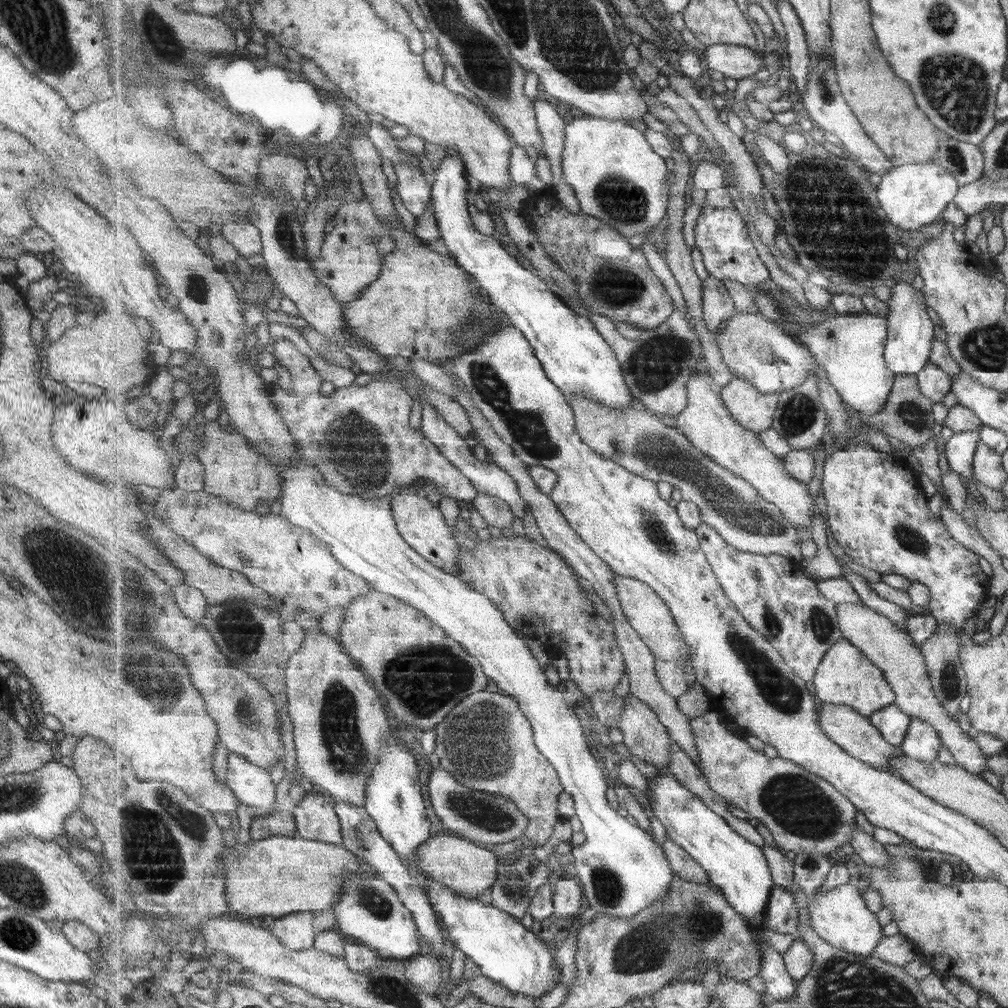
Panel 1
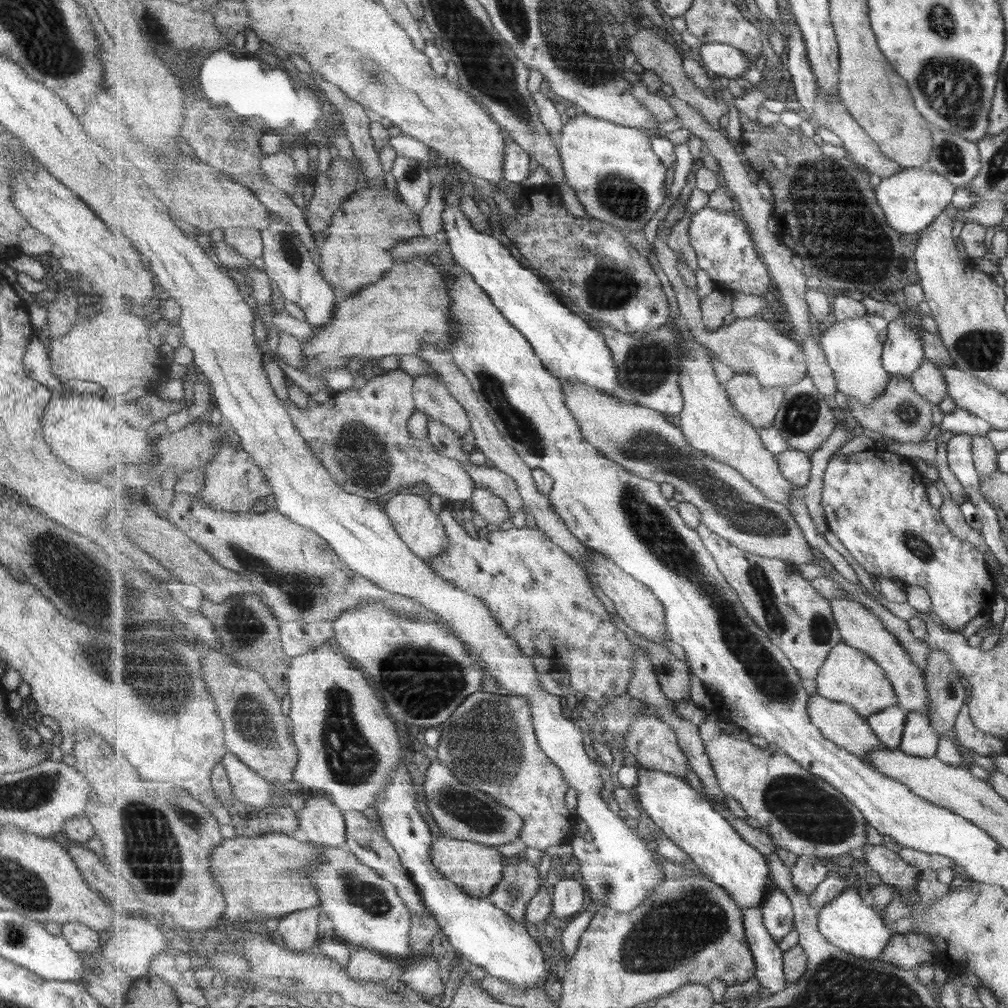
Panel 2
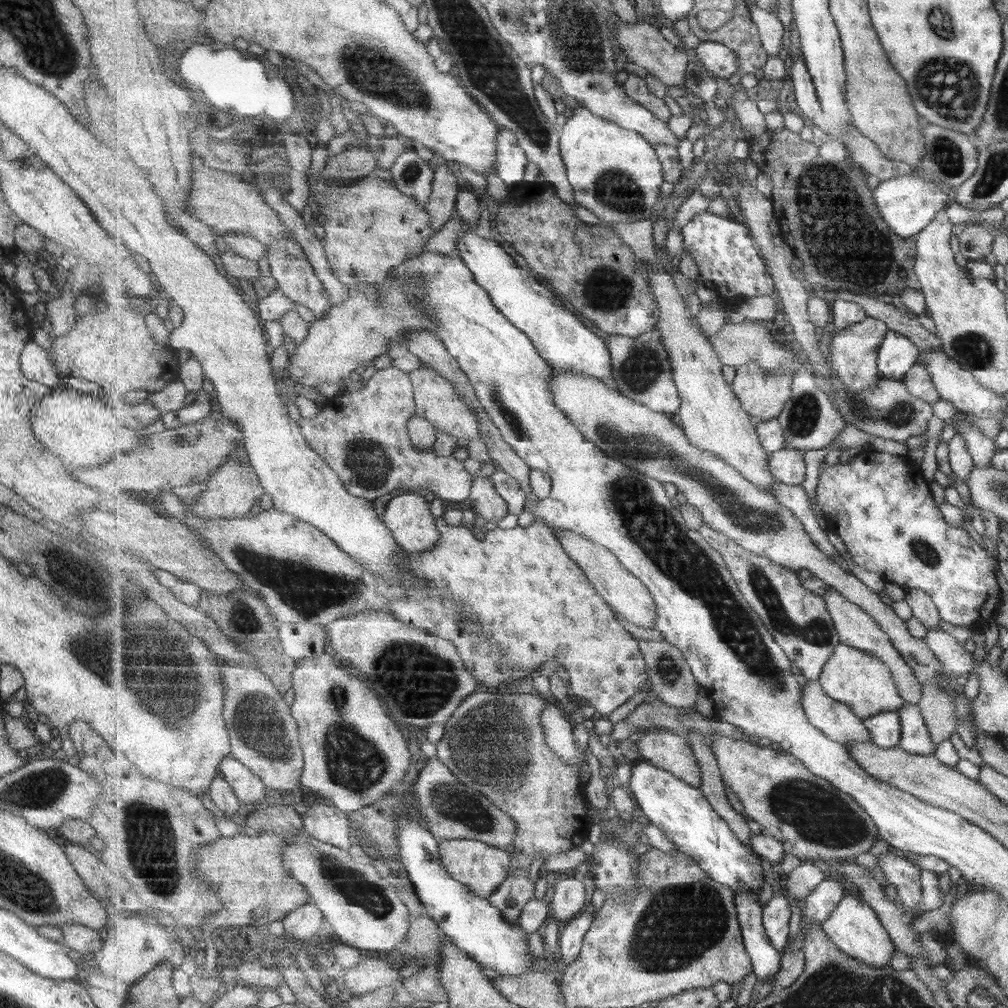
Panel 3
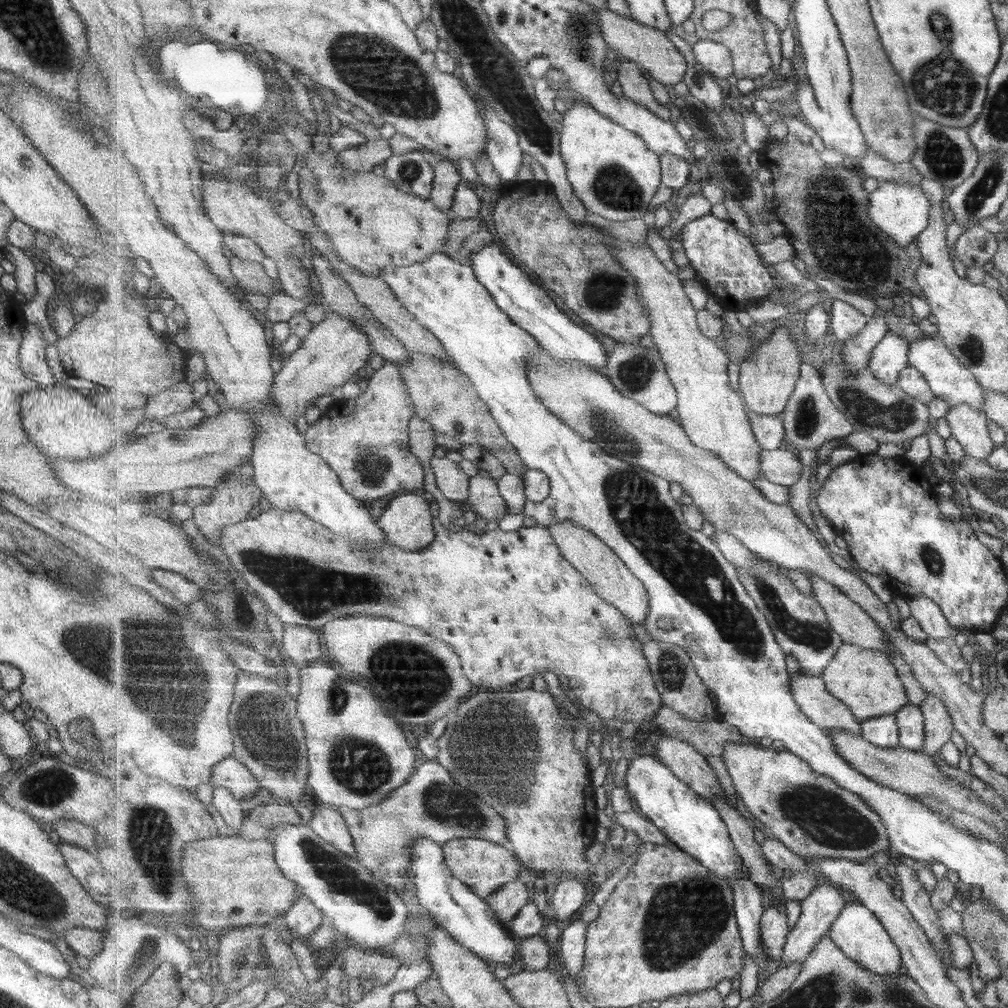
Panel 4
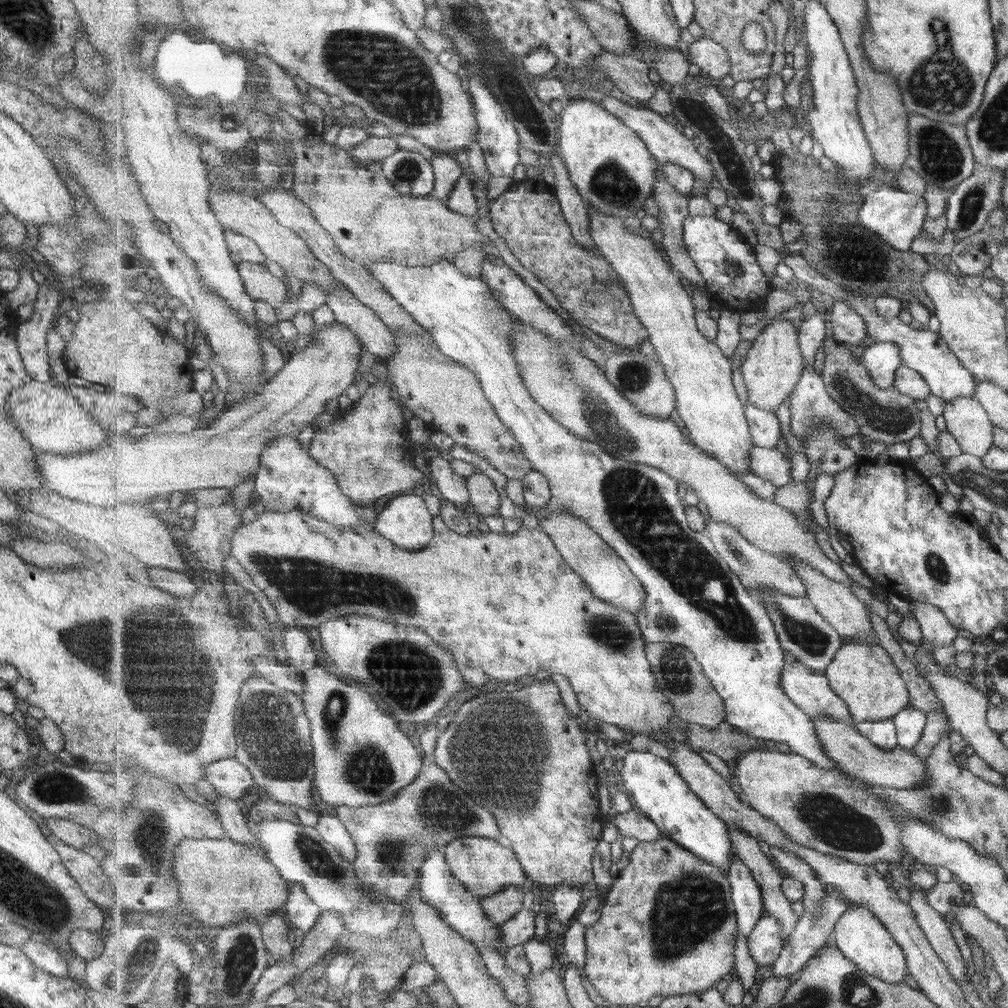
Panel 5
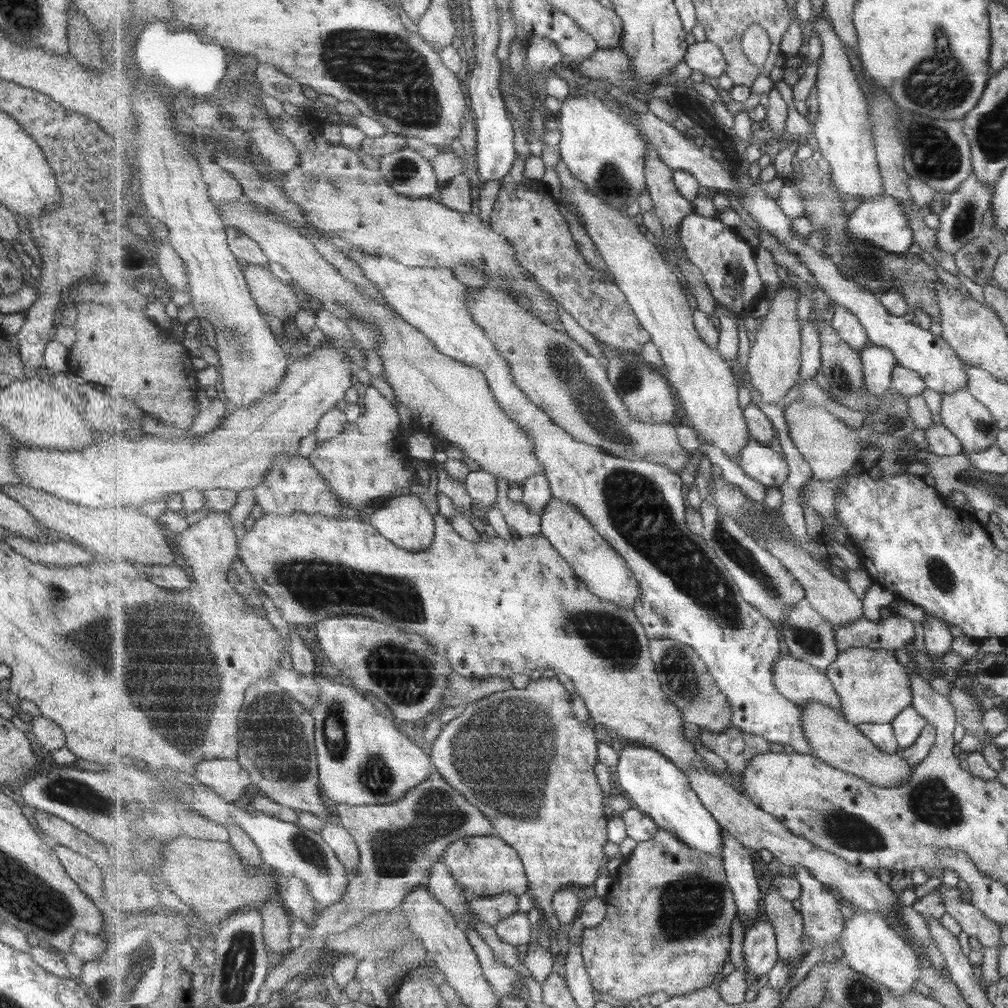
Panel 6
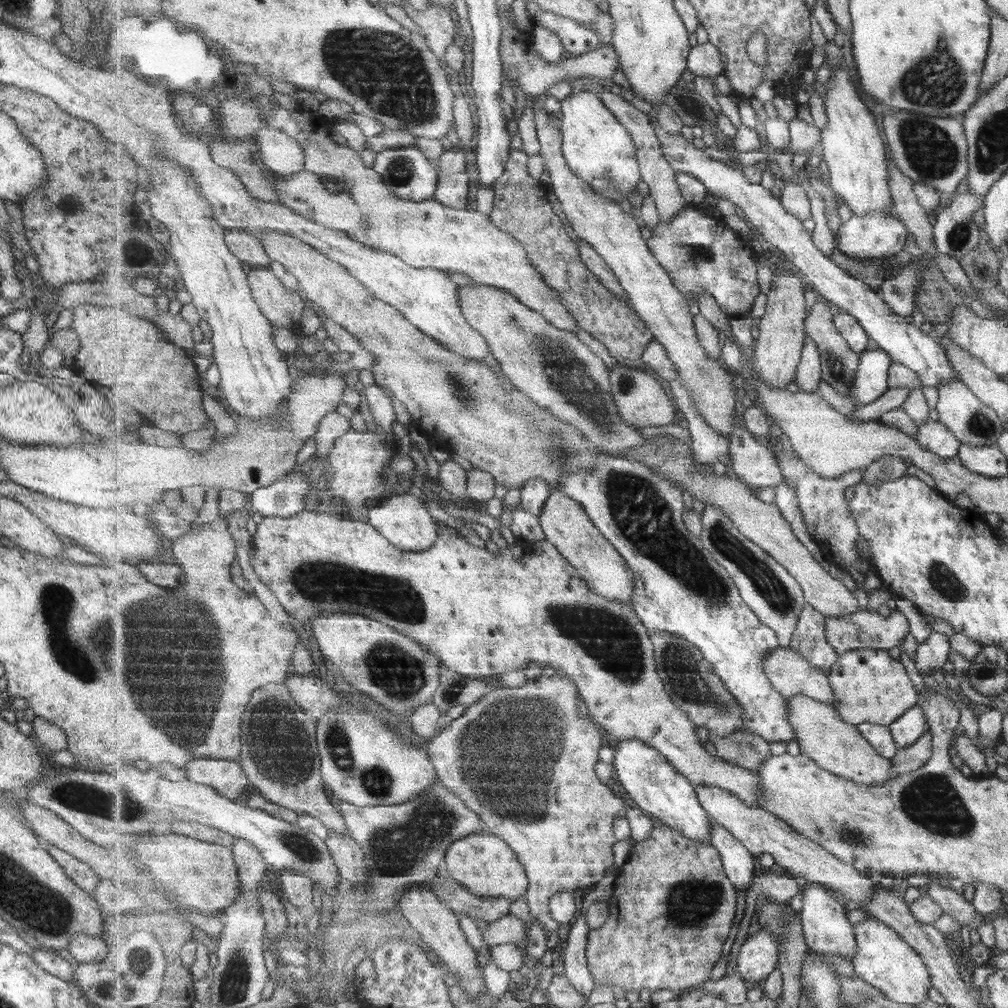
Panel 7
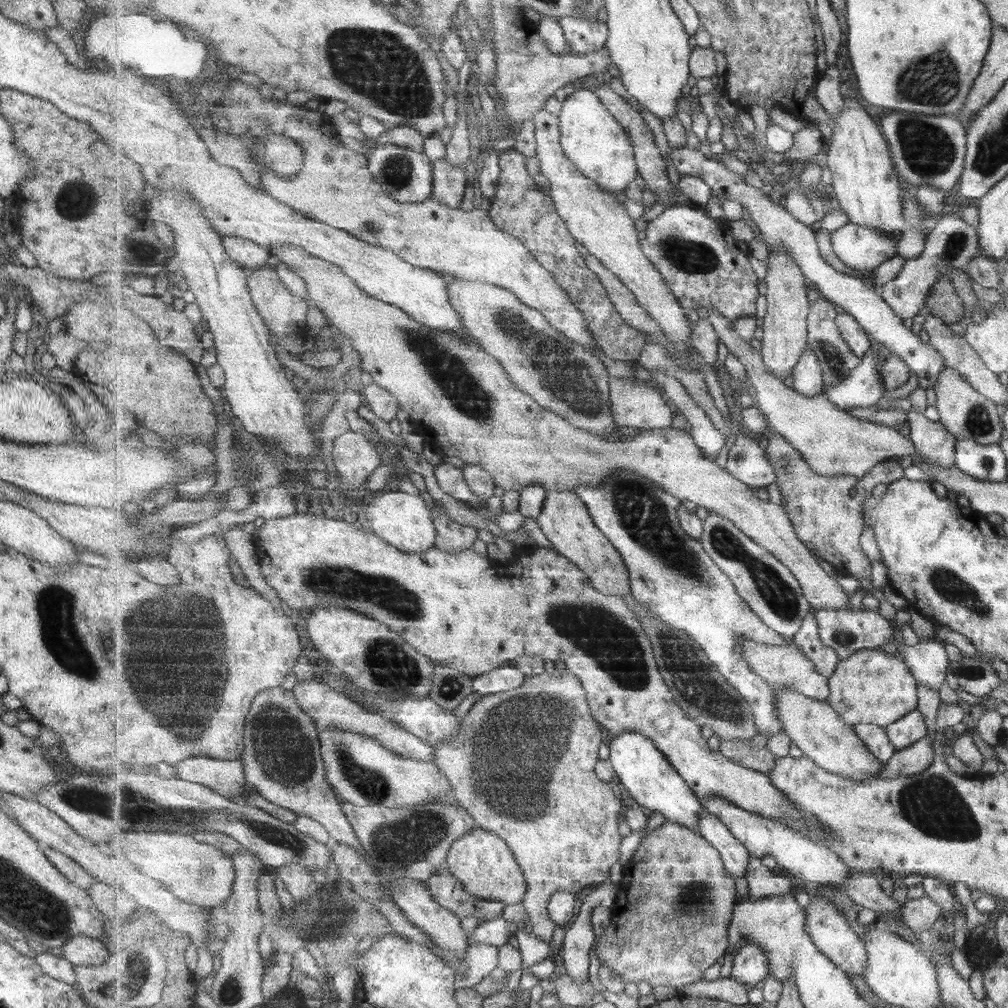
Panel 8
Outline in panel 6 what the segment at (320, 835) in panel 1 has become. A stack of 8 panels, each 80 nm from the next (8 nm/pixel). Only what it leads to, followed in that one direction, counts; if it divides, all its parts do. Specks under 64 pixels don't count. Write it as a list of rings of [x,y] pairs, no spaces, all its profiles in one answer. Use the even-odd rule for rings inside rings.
[[[337,820],[325,822],[321,829],[322,838],[335,850],[339,861],[350,869],[351,877],[356,876],[361,865],[361,854],[354,837]]]

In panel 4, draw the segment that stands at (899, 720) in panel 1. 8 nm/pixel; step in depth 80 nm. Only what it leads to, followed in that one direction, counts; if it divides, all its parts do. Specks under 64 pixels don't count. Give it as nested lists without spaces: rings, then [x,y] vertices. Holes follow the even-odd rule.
[[[886,714],[864,720],[862,722],[862,736],[874,745],[883,748],[900,746],[900,728],[896,714]]]

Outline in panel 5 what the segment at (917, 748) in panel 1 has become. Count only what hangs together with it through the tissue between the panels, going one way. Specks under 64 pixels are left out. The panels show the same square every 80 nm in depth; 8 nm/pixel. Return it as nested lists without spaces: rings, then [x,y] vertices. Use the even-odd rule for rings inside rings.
[[[907,704],[892,721],[898,730],[898,746],[909,750],[915,746],[925,730],[926,715]]]

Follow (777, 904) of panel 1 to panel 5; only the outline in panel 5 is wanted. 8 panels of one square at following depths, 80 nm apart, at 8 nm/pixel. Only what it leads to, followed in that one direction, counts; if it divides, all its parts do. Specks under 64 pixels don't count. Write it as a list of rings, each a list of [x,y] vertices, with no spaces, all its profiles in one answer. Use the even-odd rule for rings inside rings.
[[[765,913],[748,936],[750,956],[759,966],[773,966],[785,947],[781,936],[780,922],[770,913]]]

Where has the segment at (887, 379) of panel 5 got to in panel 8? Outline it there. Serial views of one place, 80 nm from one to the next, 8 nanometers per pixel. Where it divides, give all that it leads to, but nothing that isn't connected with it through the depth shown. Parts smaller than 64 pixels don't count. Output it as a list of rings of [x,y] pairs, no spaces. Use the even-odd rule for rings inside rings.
[[[867,352],[859,367],[851,370],[849,378],[841,384],[825,386],[823,394],[839,409],[847,411],[853,407],[877,406],[889,390],[883,377],[885,361]]]

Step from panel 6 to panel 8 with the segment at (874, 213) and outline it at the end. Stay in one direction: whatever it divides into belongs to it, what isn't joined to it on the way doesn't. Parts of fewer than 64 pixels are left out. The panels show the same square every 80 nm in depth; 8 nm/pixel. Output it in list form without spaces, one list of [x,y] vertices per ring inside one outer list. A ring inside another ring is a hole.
[[[849,221],[831,232],[831,243],[834,252],[847,267],[870,272],[896,256],[900,236]]]

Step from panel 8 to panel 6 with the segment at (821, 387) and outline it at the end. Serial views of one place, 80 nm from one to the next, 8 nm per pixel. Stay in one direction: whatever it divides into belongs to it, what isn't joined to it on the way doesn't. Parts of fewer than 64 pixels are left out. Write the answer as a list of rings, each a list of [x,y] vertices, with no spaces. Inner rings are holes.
[[[806,321],[802,325],[802,380],[813,379],[822,368],[821,334],[819,327],[812,322]]]

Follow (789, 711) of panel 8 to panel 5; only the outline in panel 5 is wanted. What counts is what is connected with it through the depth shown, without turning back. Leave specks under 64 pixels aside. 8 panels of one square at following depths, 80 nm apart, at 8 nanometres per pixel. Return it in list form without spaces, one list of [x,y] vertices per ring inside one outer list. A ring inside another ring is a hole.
[[[819,715],[813,719],[825,754],[834,760],[842,772],[848,772],[877,787],[910,789],[924,783],[924,759],[913,756],[909,750],[899,746],[890,751],[879,748],[879,745],[875,745],[869,737],[863,736],[856,726],[835,720],[829,715]]]

